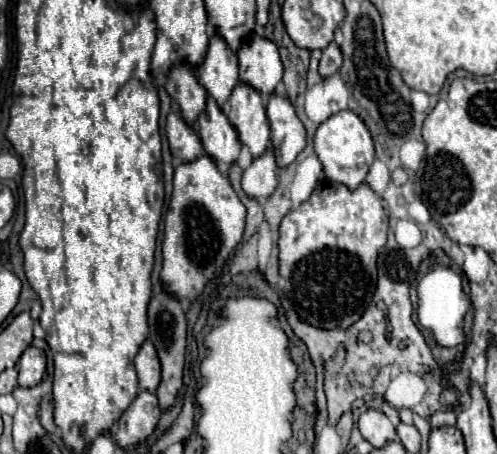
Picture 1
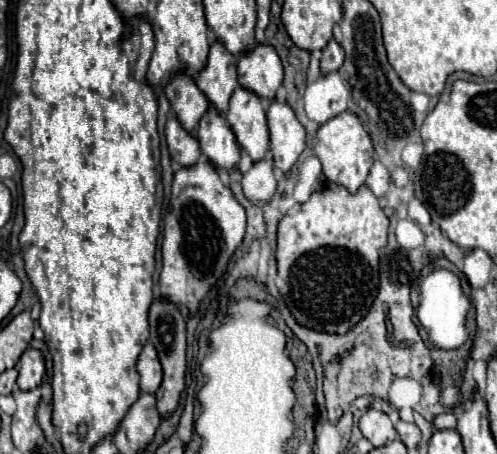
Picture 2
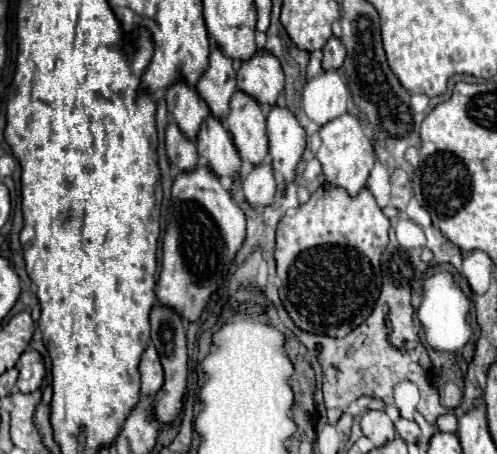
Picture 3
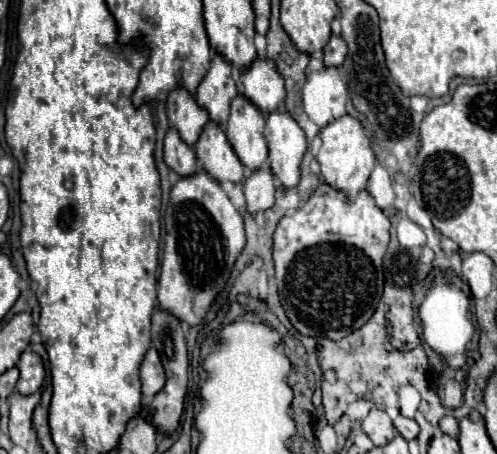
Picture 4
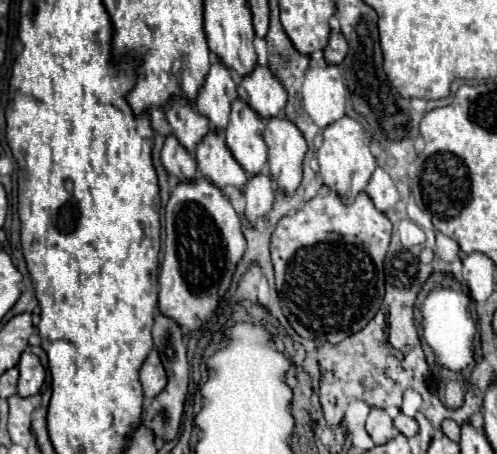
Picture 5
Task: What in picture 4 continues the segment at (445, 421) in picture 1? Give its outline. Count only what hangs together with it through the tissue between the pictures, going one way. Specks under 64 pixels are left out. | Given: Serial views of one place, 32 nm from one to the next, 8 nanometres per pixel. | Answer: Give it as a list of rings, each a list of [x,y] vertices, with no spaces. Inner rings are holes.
[[[446,416],[444,420],[440,420],[440,430],[446,432],[448,436],[452,436],[452,438],[458,438],[458,434],[460,434],[458,422],[456,422],[456,418],[452,418],[452,416]]]

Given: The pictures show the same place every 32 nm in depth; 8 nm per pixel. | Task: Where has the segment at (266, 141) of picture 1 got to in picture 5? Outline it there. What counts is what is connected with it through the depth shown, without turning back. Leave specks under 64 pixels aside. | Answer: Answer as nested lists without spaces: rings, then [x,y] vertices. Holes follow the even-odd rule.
[[[240,98],[234,100],[230,124],[224,132],[226,146],[250,176],[260,174],[266,164],[268,154],[262,132],[264,120],[260,120],[260,116],[256,116],[256,112],[252,112],[252,108],[248,108],[248,104],[244,104]]]

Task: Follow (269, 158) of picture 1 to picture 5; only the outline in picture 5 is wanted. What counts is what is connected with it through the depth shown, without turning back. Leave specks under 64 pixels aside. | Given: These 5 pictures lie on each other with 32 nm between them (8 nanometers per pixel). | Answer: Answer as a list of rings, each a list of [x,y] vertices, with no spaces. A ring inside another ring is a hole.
[[[262,172],[260,176],[250,178],[246,184],[244,196],[246,196],[244,216],[248,224],[254,228],[272,210],[272,204],[274,204],[274,188],[272,188],[270,176]]]

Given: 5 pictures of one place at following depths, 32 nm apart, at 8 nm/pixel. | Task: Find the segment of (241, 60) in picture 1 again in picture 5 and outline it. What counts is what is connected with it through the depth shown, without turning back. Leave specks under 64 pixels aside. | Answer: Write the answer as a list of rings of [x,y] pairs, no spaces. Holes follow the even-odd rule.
[[[256,66],[252,74],[238,82],[238,98],[244,100],[264,120],[284,114],[288,100],[286,90],[276,80],[276,76],[272,76],[268,68],[260,66]]]

